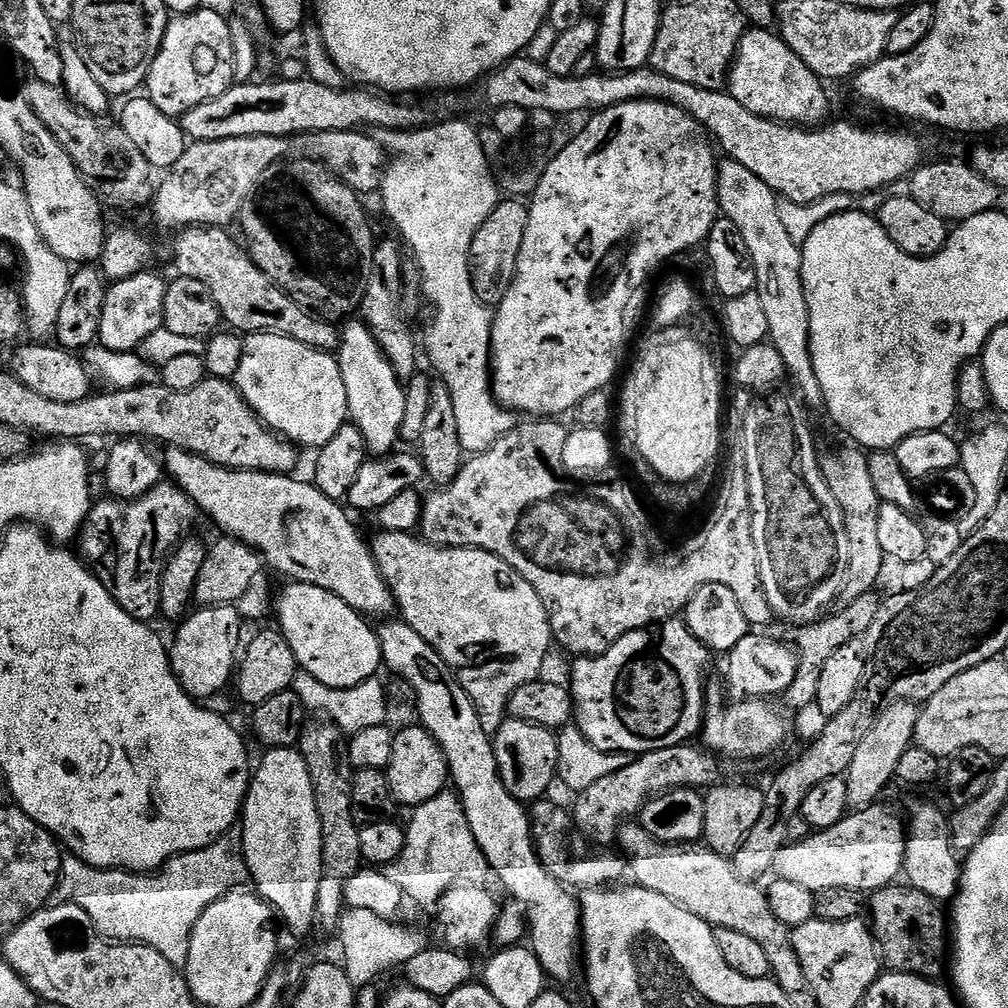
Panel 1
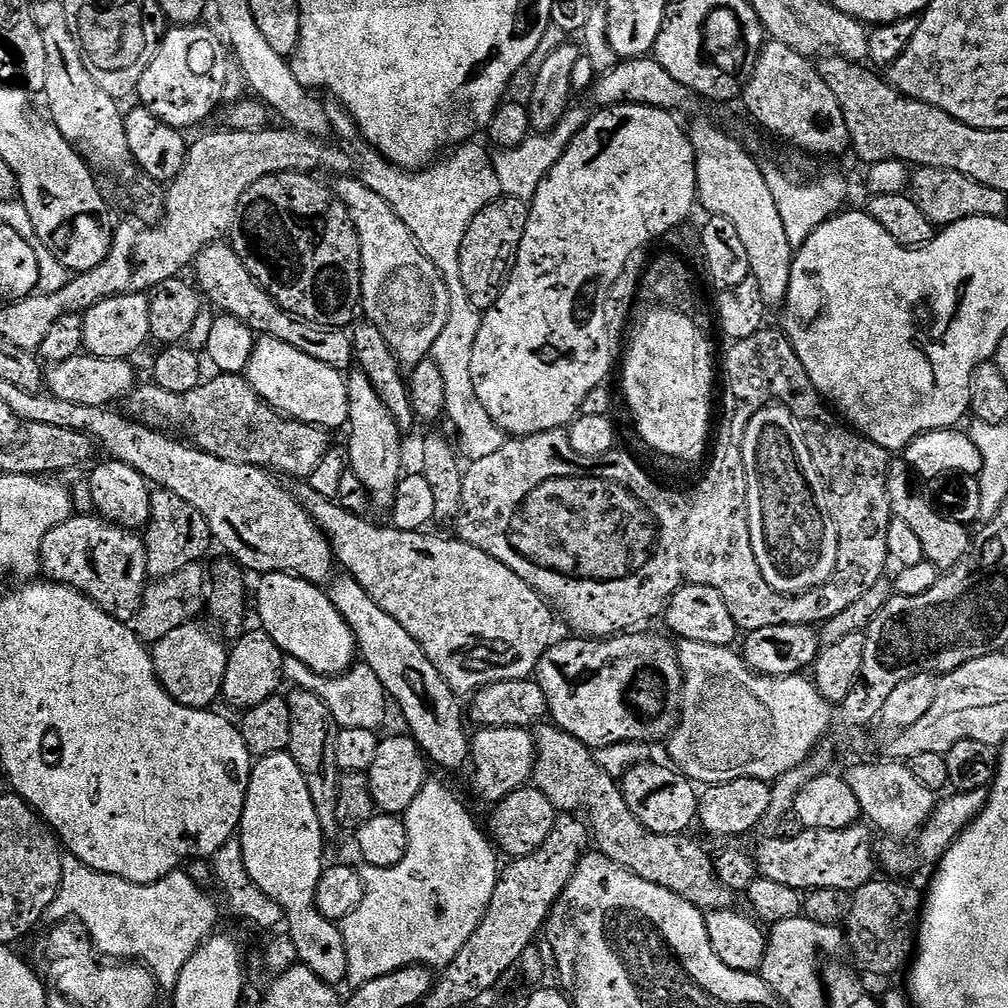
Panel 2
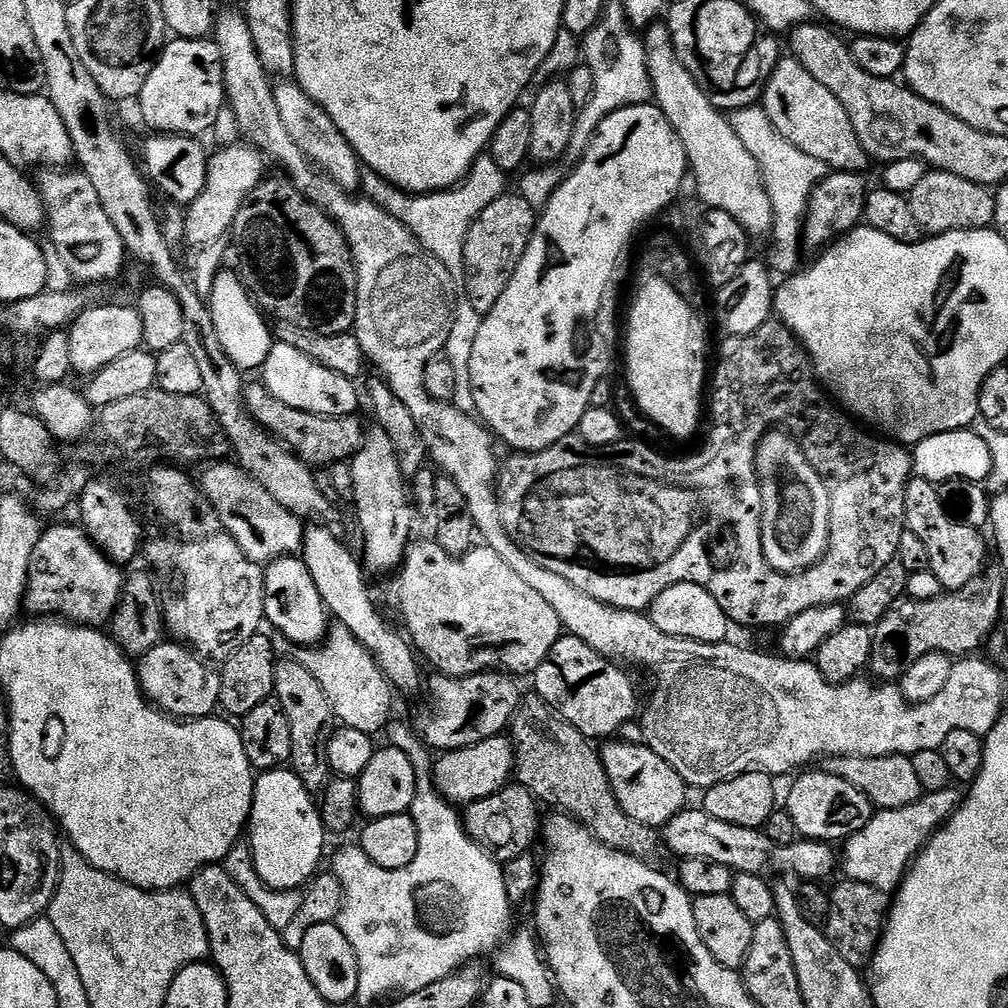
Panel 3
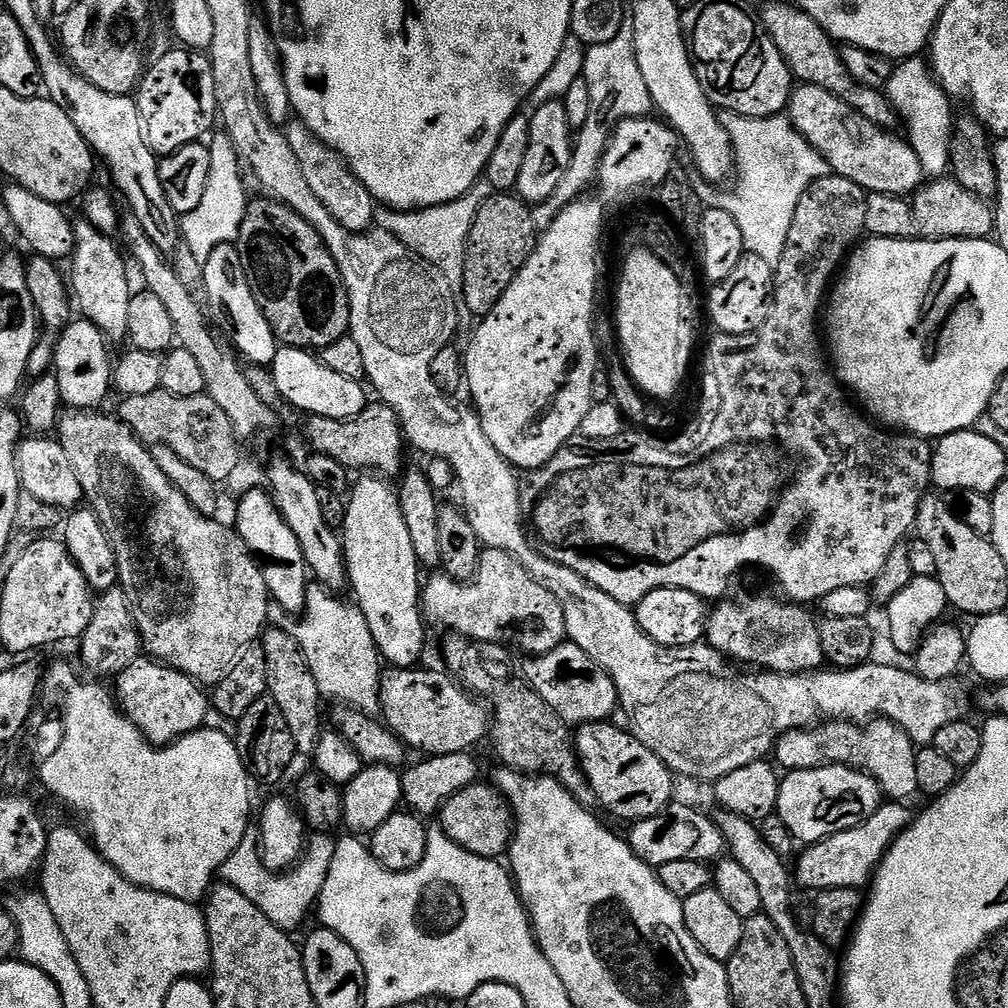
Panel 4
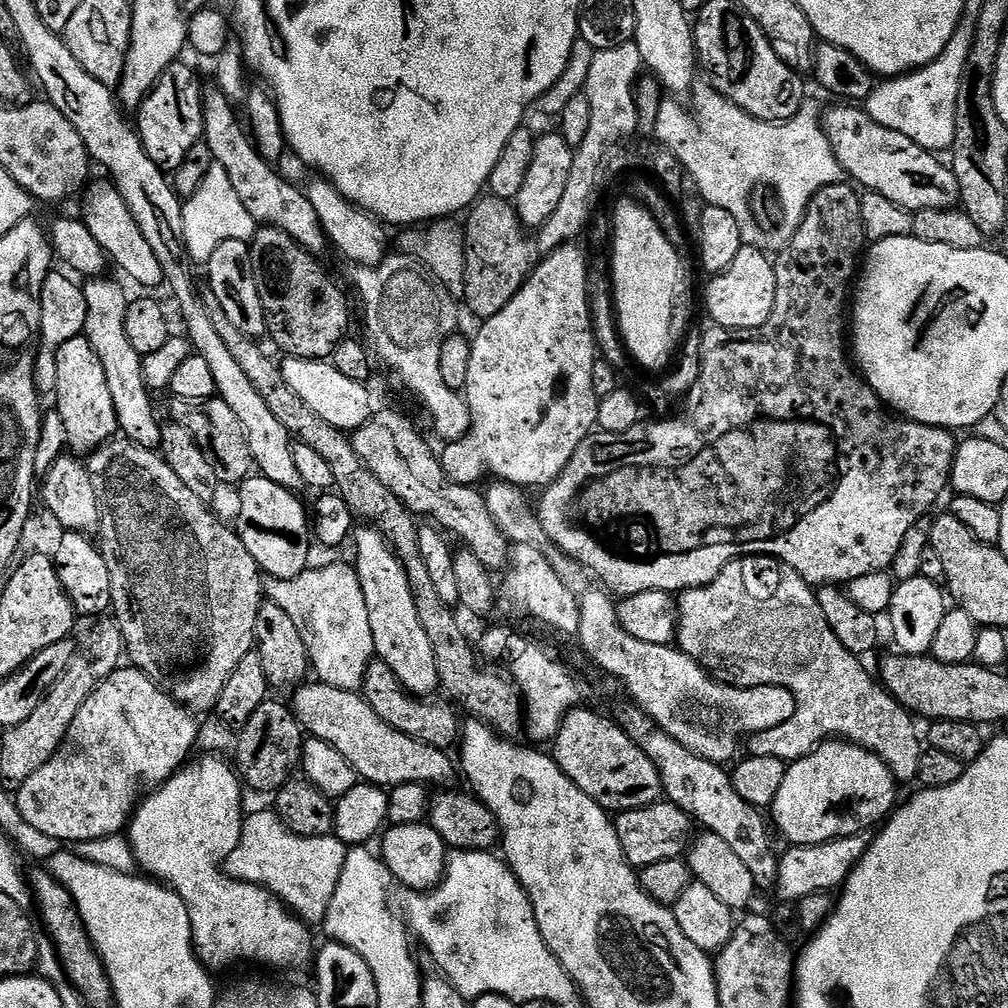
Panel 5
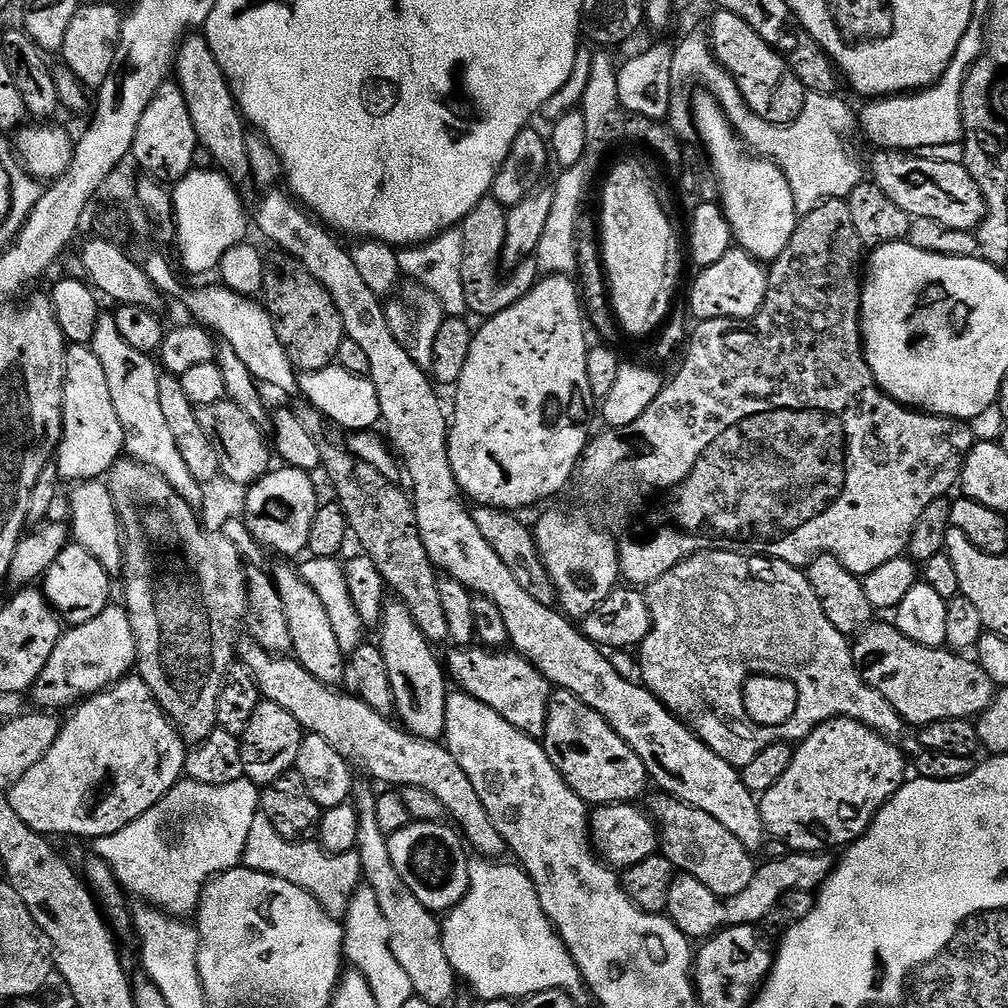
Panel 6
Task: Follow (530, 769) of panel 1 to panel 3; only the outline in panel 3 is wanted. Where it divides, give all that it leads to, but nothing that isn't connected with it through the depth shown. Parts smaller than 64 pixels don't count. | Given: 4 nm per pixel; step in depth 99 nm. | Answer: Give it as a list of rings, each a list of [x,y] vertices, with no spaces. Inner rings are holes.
[[[507,735],[486,738],[472,748],[445,752],[435,761],[434,783],[436,791],[453,806],[467,806],[482,798],[490,798],[498,790],[508,787],[514,776],[516,751]]]

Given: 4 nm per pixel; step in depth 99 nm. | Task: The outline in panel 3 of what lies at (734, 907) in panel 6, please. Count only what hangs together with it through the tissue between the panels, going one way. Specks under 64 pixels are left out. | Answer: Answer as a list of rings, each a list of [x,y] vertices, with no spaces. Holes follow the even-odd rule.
[[[949,786],[937,792],[924,792],[919,800],[910,802],[910,806],[873,811],[866,826],[843,841],[843,875],[854,882],[866,882],[866,886],[874,886],[879,892],[895,893],[912,867],[912,861],[920,855],[932,835],[954,815],[961,799],[961,789]]]

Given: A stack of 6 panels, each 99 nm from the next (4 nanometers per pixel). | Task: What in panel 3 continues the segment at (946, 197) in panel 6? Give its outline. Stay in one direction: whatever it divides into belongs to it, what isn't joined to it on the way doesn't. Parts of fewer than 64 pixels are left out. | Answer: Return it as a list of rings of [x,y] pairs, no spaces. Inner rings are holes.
[[[782,58],[776,63],[772,76],[766,82],[762,107],[766,118],[774,122],[774,130],[786,138],[786,142],[794,142],[802,154],[810,154],[810,158],[818,158],[830,170],[838,172],[860,172],[870,164],[868,155],[858,142],[858,134],[854,134],[854,126],[850,126],[850,117],[842,102],[818,82],[818,78],[810,78],[806,70],[795,58]]]

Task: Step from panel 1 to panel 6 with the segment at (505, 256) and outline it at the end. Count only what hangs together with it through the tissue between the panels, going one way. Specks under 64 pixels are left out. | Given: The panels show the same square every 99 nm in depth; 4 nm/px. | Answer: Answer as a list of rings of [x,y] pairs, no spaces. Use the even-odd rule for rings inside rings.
[[[486,198],[466,214],[466,218],[459,225],[459,230],[464,236],[464,269],[462,272],[462,285],[466,294],[466,306],[472,316],[487,318],[502,314],[511,305],[516,305],[518,301],[526,296],[540,279],[540,271],[535,257],[522,262],[507,273],[508,278],[500,286],[500,272],[502,273],[502,246],[506,238],[506,218],[508,209],[503,208],[497,200]]]

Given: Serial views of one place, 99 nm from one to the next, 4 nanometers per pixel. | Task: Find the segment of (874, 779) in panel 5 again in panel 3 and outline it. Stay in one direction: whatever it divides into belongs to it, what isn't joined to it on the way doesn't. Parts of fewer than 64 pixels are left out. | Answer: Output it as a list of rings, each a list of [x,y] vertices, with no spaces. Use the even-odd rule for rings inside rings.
[[[823,770],[807,772],[800,774],[805,776],[795,777],[797,780],[788,792],[788,816],[803,839],[843,842],[862,830],[862,826],[866,826],[873,814],[874,805],[862,790]]]

